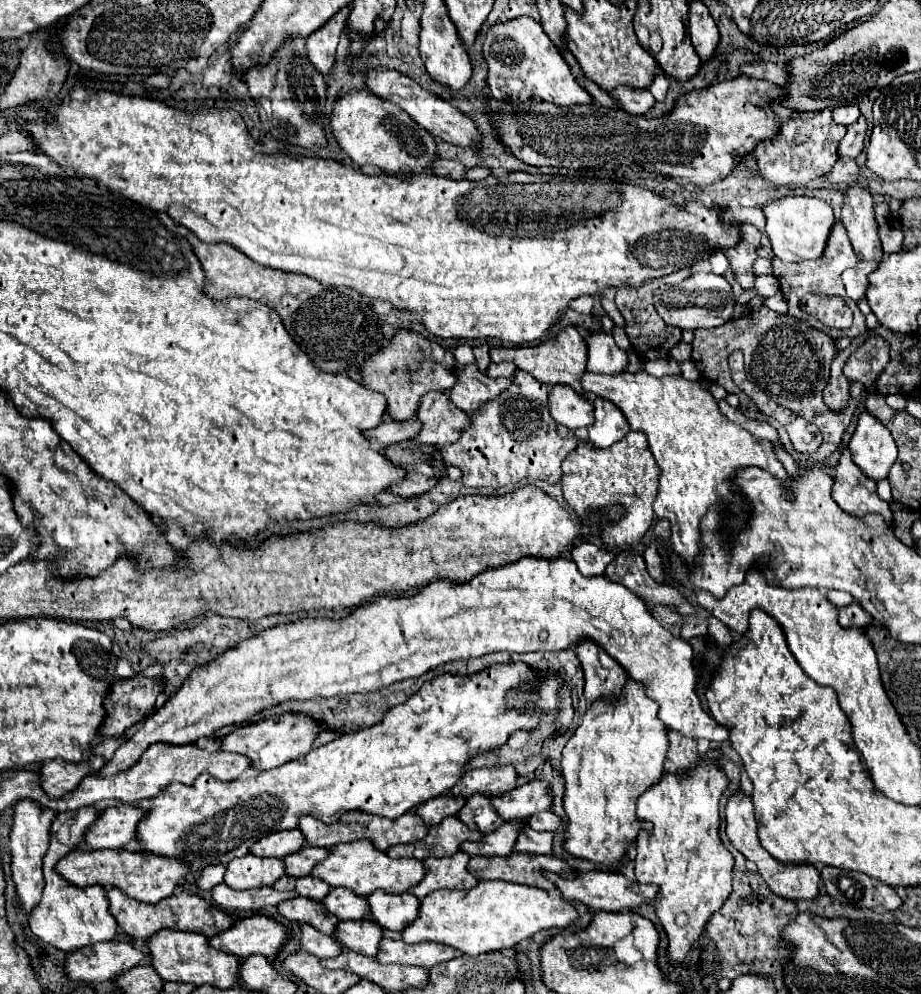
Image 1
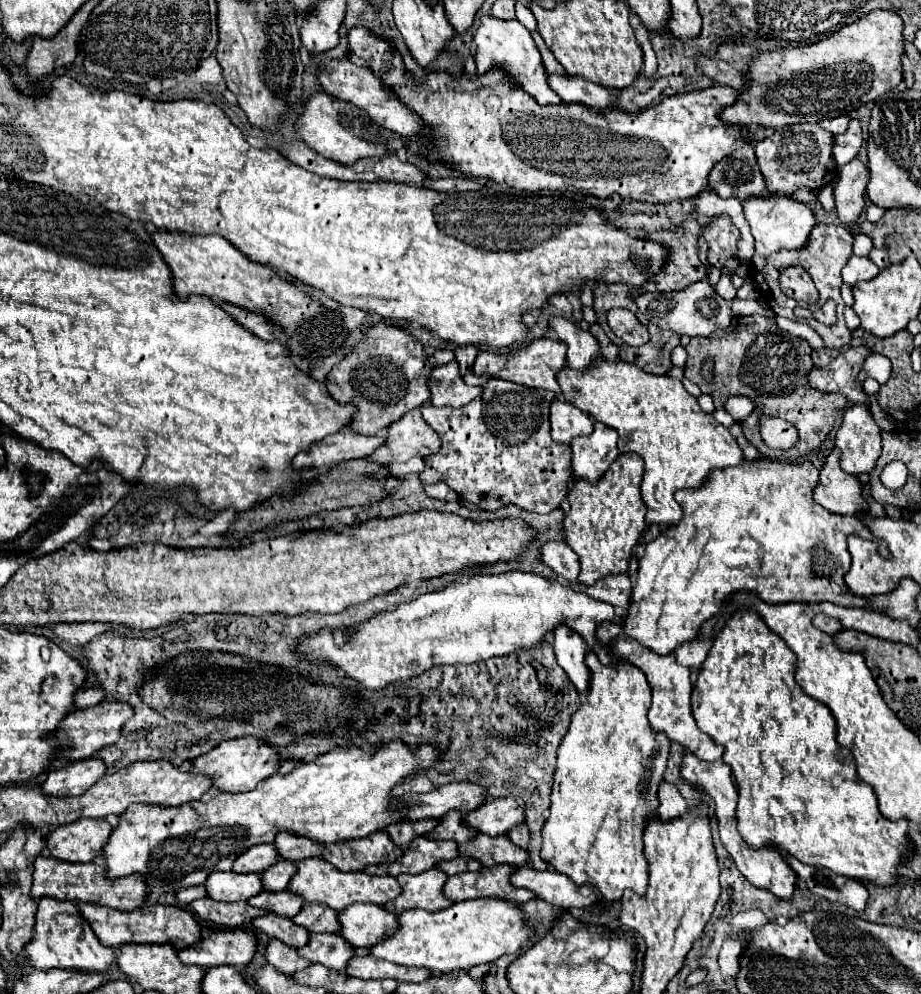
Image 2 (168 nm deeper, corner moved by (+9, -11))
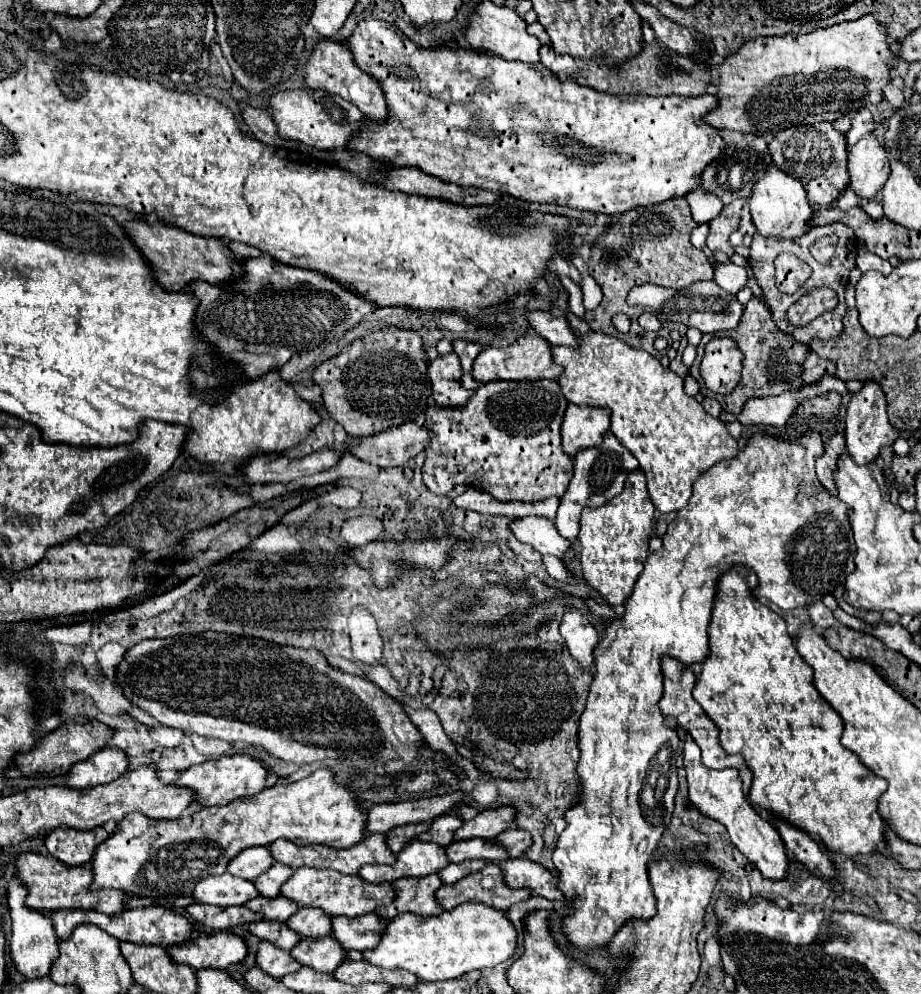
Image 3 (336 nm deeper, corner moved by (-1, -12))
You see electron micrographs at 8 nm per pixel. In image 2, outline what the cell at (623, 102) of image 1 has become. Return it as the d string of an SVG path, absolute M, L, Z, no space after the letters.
M549 74L549 86L561 96L563 102L577 102L577 104L585 104L585 106L591 106L591 108L597 108L597 110L609 110L609 108L617 108L615 100L619 98L619 94L599 86L599 84L593 84L593 82L587 82L579 76L569 76L569 78L563 78L559 74Z

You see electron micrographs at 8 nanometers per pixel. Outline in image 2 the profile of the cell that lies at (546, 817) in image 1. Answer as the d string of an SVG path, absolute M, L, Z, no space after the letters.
M523 824L523 826L515 826L515 830L511 830L511 834L507 834L507 836L511 838L511 842L513 842L513 844L521 846L523 850L527 850L531 834L529 834L529 828L527 828L525 824Z

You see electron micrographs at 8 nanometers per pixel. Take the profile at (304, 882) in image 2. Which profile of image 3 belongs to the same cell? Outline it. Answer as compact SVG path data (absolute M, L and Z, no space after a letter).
M299 867L281 887L281 895L295 901L299 907L319 907L329 917L359 917L375 911L375 907L389 905L393 899L393 887L389 883L365 883L359 875L341 875L337 871L317 871L313 867Z

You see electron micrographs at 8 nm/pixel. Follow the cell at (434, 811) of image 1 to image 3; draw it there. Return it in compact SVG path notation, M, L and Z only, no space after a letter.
M395 827L393 831L389 831L387 833L387 847L393 851L393 853L397 853L397 851L401 851L401 847L405 847L405 843L407 841L411 841L411 835L409 835L409 829L407 827Z

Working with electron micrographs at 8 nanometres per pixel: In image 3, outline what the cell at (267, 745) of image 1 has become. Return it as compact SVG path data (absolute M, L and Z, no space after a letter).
M231 755L231 757L211 759L181 771L175 785L189 787L195 793L193 797L195 803L199 803L201 807L211 807L211 805L227 805L235 799L261 793L261 789L265 787L265 779L267 779L267 771L263 763L257 763L257 759L249 759L247 755Z

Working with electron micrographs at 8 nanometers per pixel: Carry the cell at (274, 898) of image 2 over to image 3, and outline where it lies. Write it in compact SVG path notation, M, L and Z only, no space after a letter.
M255 897L249 903L245 903L245 907L251 911L263 913L263 917L269 921L279 921L279 923L285 923L293 915L293 911L299 909L293 901L289 901L285 897L275 897L275 899Z

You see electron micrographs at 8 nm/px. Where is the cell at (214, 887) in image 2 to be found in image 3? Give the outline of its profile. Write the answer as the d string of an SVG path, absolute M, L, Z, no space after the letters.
M231 873L209 875L201 879L193 889L193 897L197 903L209 903L217 907L243 905L249 899L255 899L257 895L259 893L251 881L239 879Z

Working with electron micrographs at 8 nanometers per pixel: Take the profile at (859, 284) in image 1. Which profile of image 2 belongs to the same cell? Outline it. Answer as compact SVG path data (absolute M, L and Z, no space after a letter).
M853 256L847 266L843 268L843 282L847 286L853 286L861 280L869 280L869 278L875 278L879 274L879 268L869 260L869 258L863 258L863 256Z

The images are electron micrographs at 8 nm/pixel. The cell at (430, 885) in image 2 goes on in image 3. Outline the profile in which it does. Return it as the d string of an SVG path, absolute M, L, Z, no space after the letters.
M433 875L417 879L397 879L391 883L395 889L395 899L391 905L383 907L383 915L393 919L399 913L417 913L417 915L441 915L443 909L435 899L437 889L443 885L441 879Z

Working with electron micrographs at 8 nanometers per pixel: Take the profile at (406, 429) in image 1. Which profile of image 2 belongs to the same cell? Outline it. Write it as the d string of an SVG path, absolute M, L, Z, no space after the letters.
M341 430L315 442L309 454L299 454L293 460L295 468L331 468L347 460L367 458L385 444L383 436L365 436L353 430Z

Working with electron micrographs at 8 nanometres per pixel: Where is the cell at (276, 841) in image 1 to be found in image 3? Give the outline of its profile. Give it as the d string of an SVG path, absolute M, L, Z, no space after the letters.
M249 847L247 851L241 851L233 861L229 863L229 873L241 879L255 879L257 875L265 873L273 865L273 857L269 855L267 847Z

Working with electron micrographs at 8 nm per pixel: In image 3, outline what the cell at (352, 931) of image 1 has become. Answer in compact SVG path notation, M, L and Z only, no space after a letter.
M331 935L319 939L301 939L289 953L301 965L321 973L333 973L347 959L345 949L339 947Z

